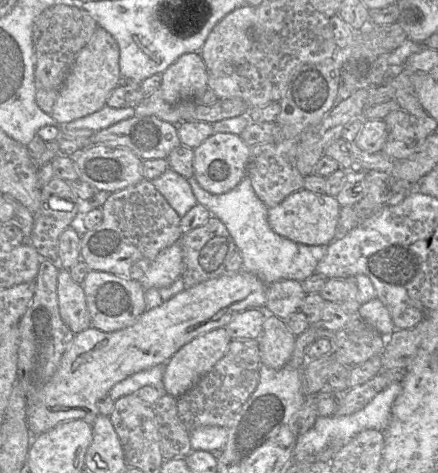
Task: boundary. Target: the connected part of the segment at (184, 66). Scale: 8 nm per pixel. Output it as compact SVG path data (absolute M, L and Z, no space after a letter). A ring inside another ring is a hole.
M199 52L184 54L162 74L160 91L169 104L199 101L208 87L209 72Z

